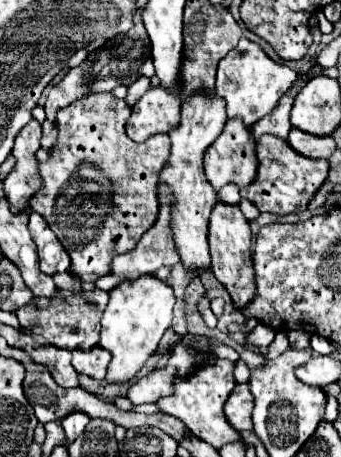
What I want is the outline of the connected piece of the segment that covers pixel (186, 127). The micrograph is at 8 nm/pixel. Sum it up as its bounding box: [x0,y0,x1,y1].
[159,95,225,273]

